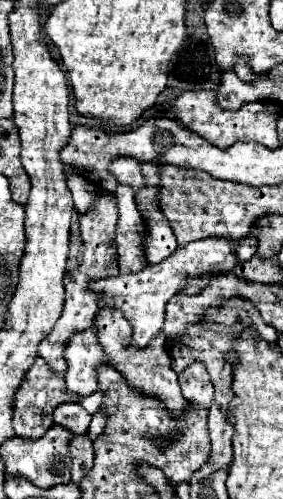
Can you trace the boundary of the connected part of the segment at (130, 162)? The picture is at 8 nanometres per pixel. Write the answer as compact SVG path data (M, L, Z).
M116 157L110 163L110 173L116 177L116 181L120 185L128 185L132 187L132 191L140 191L142 187L146 187L146 177L142 175L142 161L134 159L134 157Z

